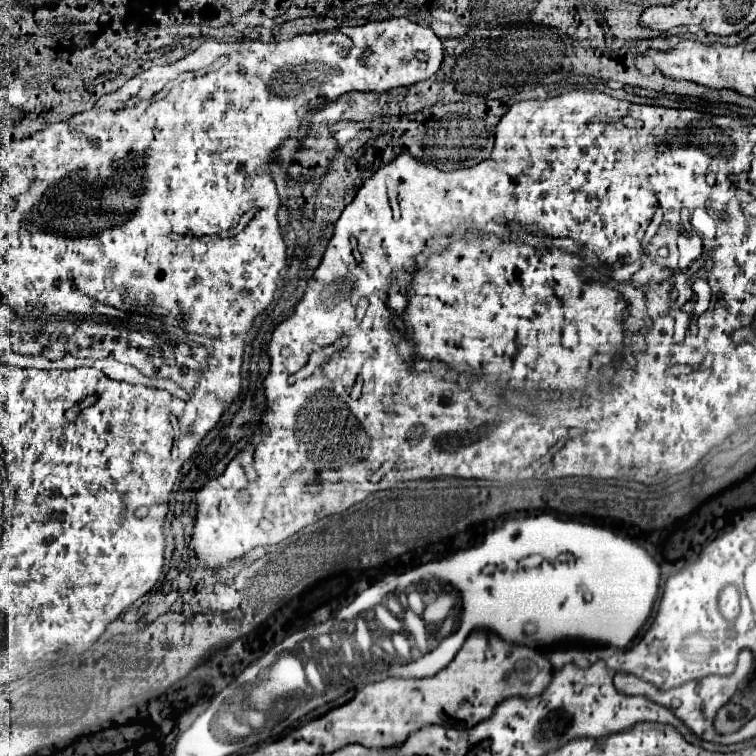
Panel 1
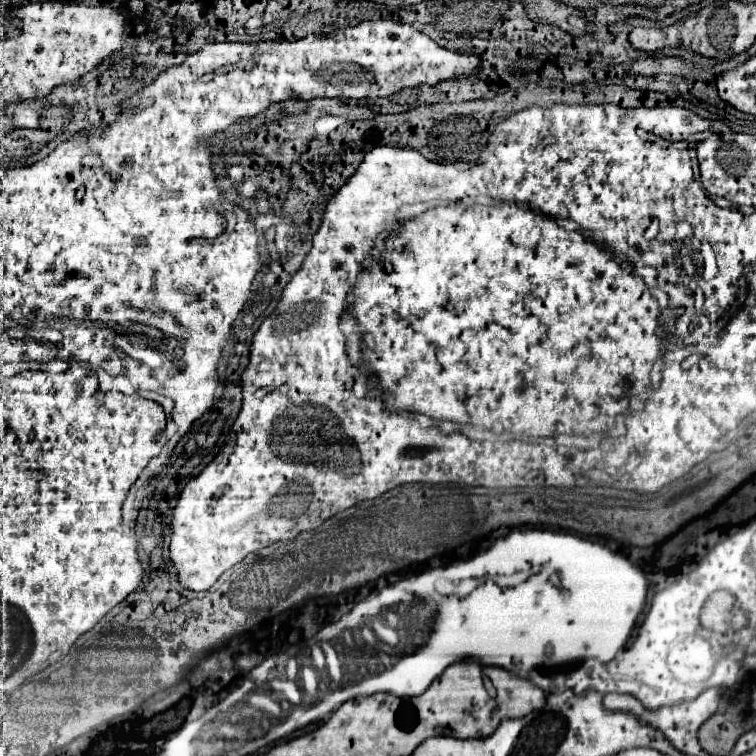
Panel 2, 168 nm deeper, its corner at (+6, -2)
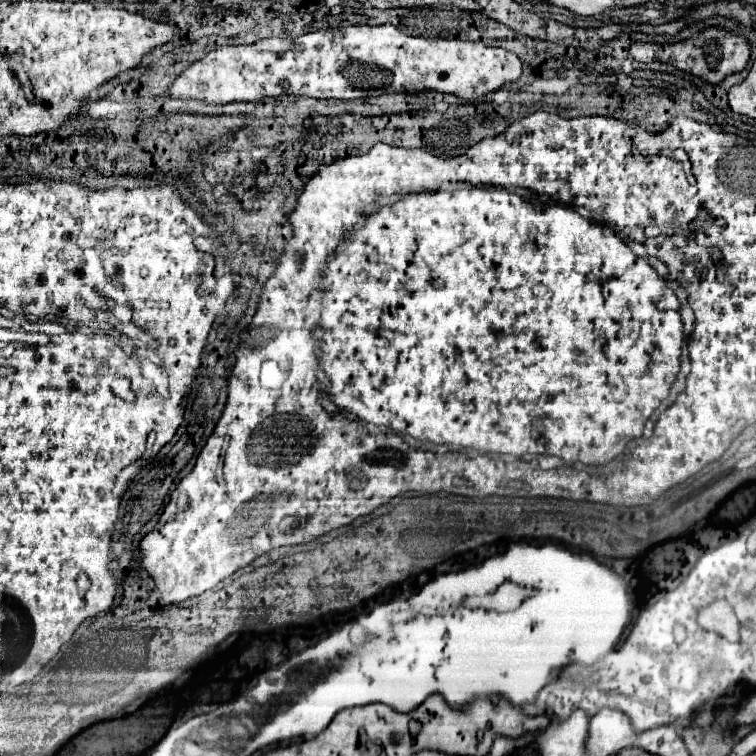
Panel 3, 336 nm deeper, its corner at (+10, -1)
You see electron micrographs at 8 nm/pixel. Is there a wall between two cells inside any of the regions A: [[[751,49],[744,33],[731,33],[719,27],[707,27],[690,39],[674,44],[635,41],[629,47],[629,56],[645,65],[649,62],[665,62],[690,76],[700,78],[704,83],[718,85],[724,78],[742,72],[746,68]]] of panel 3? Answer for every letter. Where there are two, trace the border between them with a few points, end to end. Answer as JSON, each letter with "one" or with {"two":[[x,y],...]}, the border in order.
{"A":"one"}

